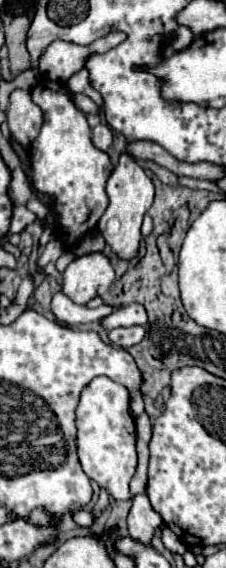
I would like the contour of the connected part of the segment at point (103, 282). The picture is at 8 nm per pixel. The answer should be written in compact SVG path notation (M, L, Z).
M87 253L73 259L63 271L63 293L85 305L93 297L103 297L115 281L115 269L105 253Z

